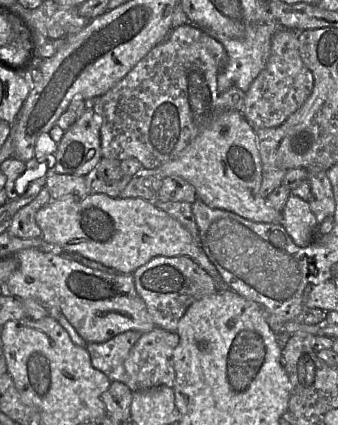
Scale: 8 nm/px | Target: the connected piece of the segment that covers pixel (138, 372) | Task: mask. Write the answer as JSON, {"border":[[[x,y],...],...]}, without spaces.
{"border":[[[156,327],[142,333],[124,362],[126,385],[132,392],[158,386],[174,386],[174,349],[180,342],[176,332]]]}

